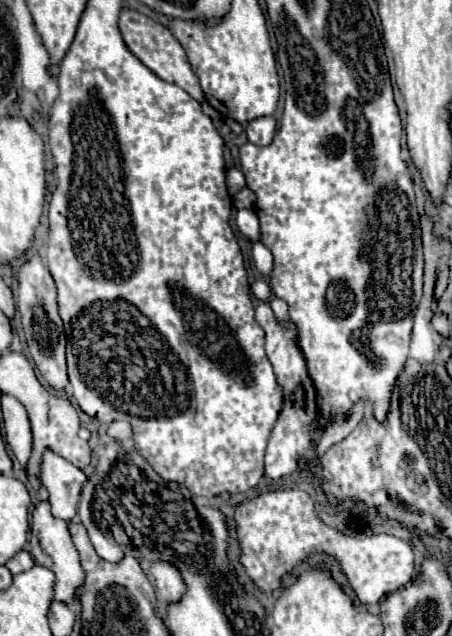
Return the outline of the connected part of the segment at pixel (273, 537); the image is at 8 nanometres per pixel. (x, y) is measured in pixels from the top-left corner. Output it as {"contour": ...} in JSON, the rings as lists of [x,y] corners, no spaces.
{"contour":[[[300,489],[270,491],[258,495],[248,503],[242,503],[236,509],[234,519],[238,523],[238,539],[242,543],[240,561],[262,591],[280,589],[282,577],[306,555],[316,551],[332,553],[340,561],[344,573],[348,575],[350,587],[364,605],[378,603],[384,595],[394,593],[406,585],[416,571],[410,543],[388,533],[372,537],[342,535],[316,517],[312,499]]]}

